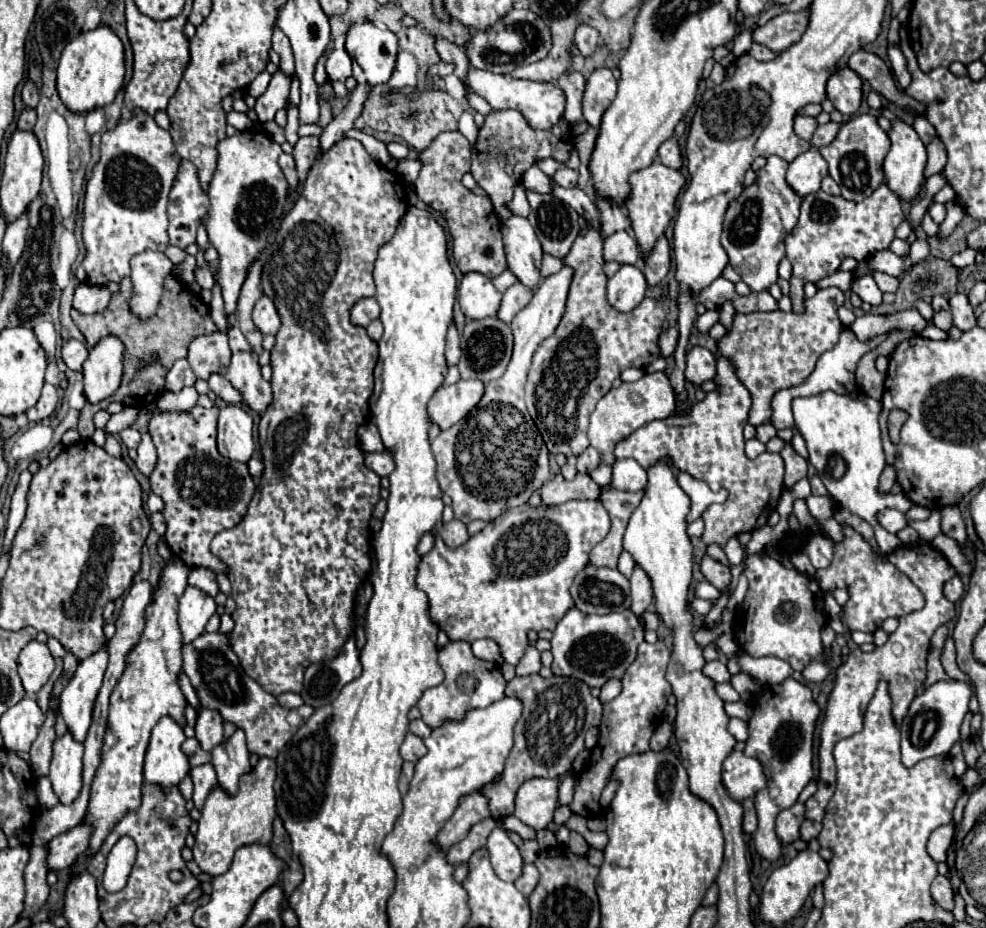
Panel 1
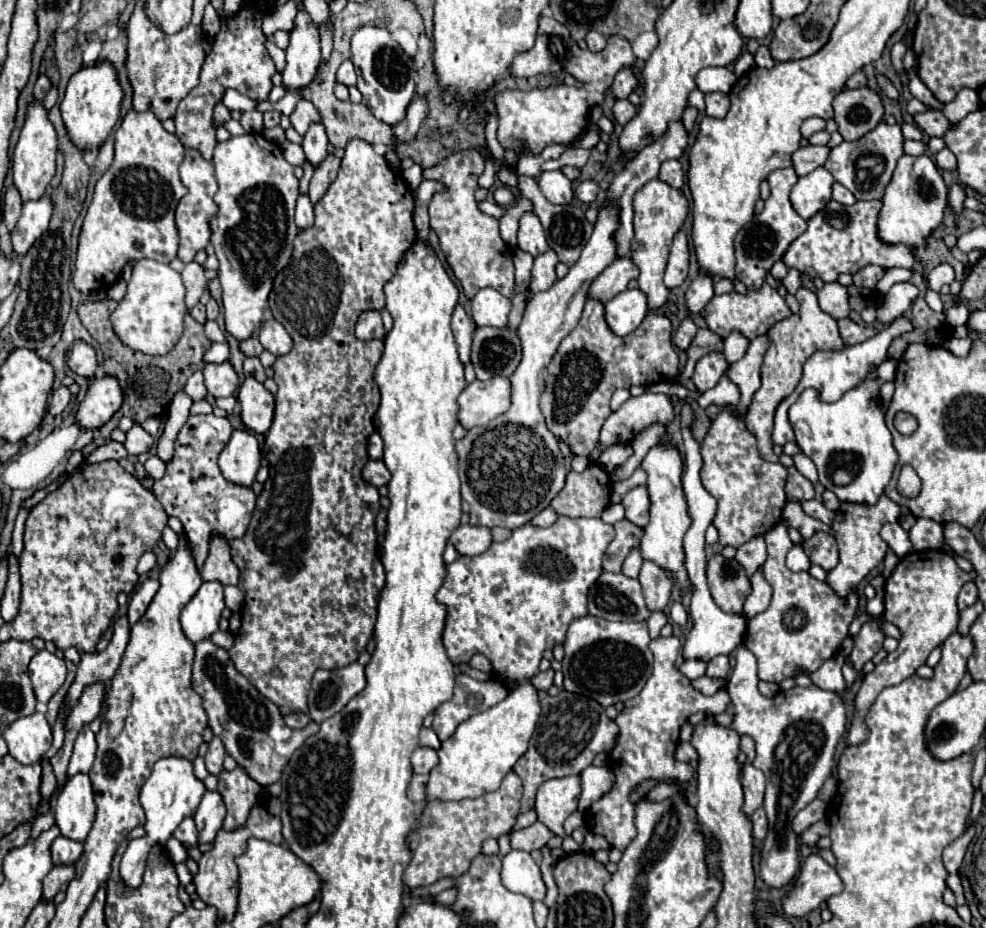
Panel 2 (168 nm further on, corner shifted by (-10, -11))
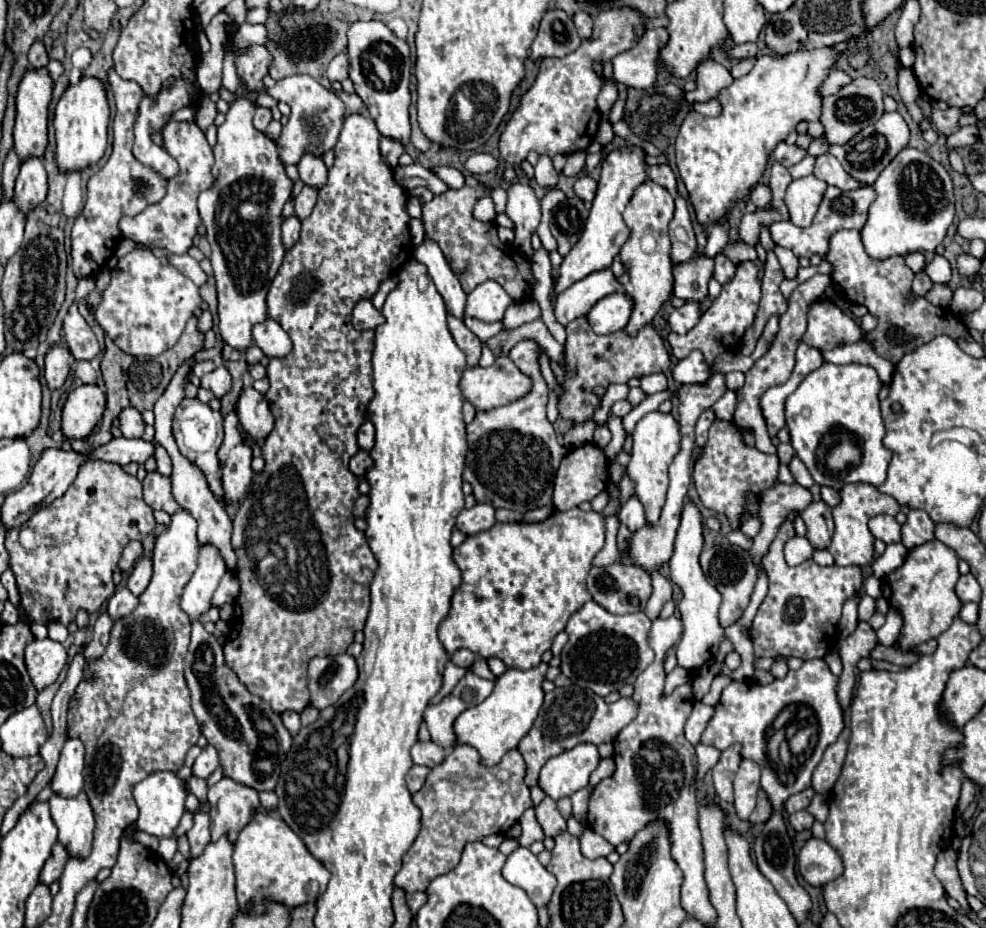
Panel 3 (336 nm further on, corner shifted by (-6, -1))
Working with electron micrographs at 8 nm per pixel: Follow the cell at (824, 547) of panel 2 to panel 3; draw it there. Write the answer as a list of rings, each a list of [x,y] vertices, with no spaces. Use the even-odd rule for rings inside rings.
[[[812,502],[804,512],[802,518],[808,528],[808,540],[814,548],[828,548],[830,538],[834,534],[834,522],[832,522],[832,510],[828,504]]]

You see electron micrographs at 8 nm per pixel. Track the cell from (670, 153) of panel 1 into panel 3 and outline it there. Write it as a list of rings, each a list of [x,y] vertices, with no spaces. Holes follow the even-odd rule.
[[[658,164],[658,166],[650,166],[648,168],[648,176],[652,182],[660,184],[662,188],[666,188],[670,194],[676,194],[676,178],[670,166],[666,164]]]

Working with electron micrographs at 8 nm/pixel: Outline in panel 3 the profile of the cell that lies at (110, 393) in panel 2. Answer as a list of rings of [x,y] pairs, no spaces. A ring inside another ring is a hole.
[[[86,384],[68,394],[62,408],[62,434],[68,440],[84,440],[92,434],[106,408],[106,394],[102,386]]]

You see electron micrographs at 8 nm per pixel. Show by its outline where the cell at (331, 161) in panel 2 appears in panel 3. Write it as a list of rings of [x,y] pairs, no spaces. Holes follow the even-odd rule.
[[[310,186],[302,188],[302,192],[294,200],[294,216],[298,216],[298,220],[304,220],[310,216],[310,212],[316,204],[316,196],[318,196],[318,192],[314,188],[310,188]]]

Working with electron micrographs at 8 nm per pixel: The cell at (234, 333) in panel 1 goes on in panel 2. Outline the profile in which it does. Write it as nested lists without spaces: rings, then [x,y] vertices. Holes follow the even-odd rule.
[[[246,358],[246,360],[244,360],[244,372],[246,372],[246,374],[252,374],[258,382],[264,382],[264,380],[266,380],[264,366],[260,364],[258,358]]]

